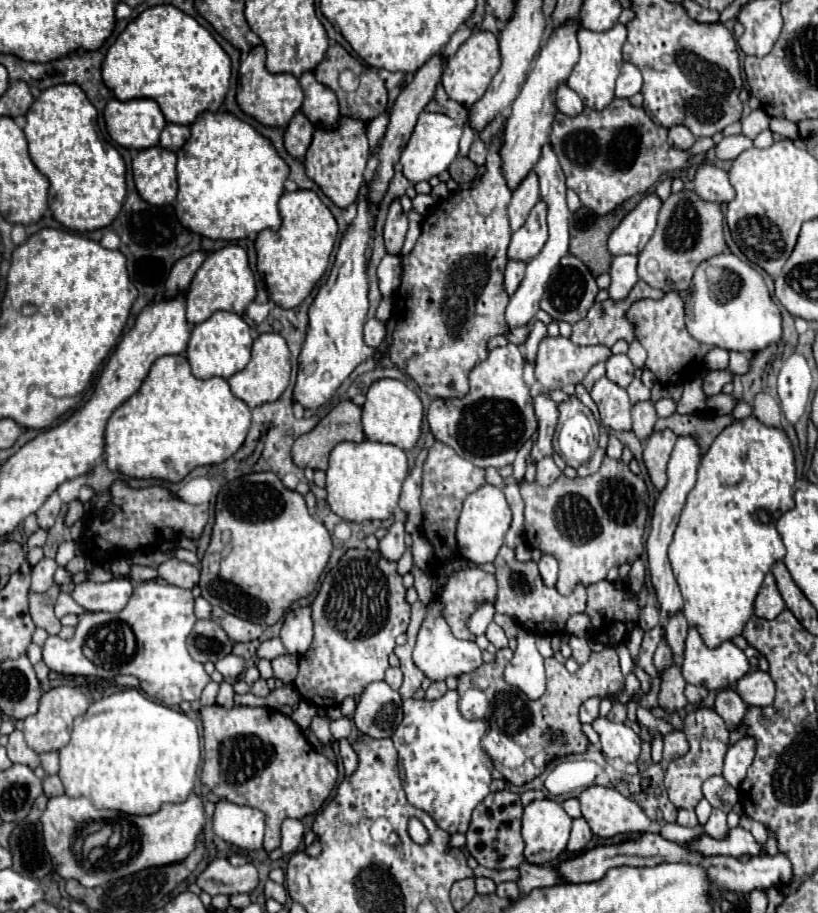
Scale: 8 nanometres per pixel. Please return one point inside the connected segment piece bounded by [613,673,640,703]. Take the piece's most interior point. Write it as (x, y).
(631, 686)

